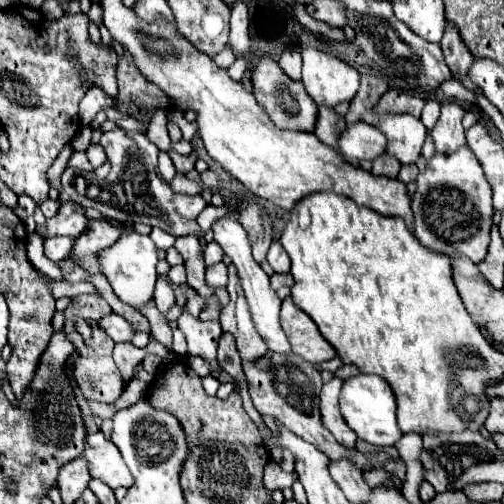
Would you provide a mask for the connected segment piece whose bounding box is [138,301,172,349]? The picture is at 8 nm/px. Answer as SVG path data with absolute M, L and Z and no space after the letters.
M150 301L148 305L144 305L144 307L138 309L138 311L150 321L154 339L160 341L162 345L166 345L168 349L172 349L172 331L170 331L170 327L168 327L168 323L164 321L164 315L154 307L154 301Z

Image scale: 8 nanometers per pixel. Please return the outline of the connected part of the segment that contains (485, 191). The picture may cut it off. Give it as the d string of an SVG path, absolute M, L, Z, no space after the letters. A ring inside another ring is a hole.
M468 145L460 147L460 151L452 155L434 153L428 161L426 171L416 179L416 193L412 195L412 211L414 211L414 237L430 249L444 251L446 255L462 255L472 263L480 265L486 259L488 243L490 243L490 227L492 227L492 189L484 175L484 169L472 149Z

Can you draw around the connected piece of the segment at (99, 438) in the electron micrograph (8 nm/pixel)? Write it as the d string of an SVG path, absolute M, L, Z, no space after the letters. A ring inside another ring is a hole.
M100 431L94 435L88 435L84 457L88 459L90 475L106 483L110 489L118 487L132 487L134 479L128 471L118 447L106 439Z

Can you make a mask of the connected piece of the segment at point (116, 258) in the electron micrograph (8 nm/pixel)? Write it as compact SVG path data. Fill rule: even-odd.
M124 233L112 247L98 253L100 257L100 269L104 271L106 279L110 281L114 293L120 297L120 301L138 307L152 299L154 295L154 283L156 283L156 263L158 263L158 247L148 235L138 233Z

